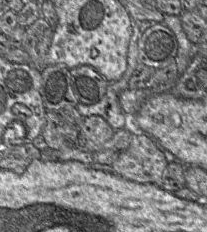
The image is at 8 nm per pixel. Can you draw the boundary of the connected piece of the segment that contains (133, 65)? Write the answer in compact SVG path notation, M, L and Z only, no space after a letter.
M133 20L133 32L128 46L127 69L118 81L111 81L107 87L106 94L95 104L85 105L78 103L76 109L84 117L99 115L104 118L116 131L127 129L131 132L139 132L134 115L125 114L119 103L119 95L128 88L128 83L136 70L138 62L138 41L142 32L139 22Z

